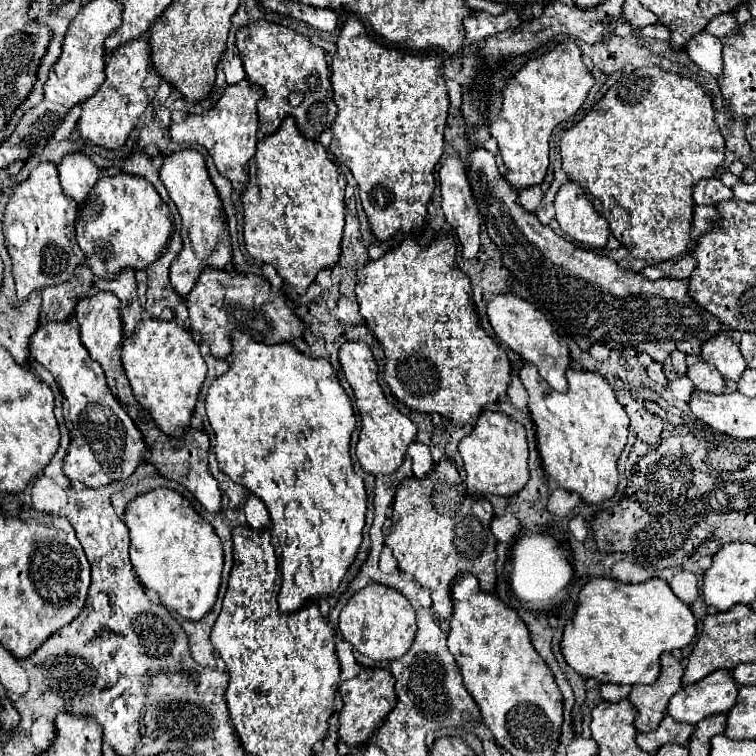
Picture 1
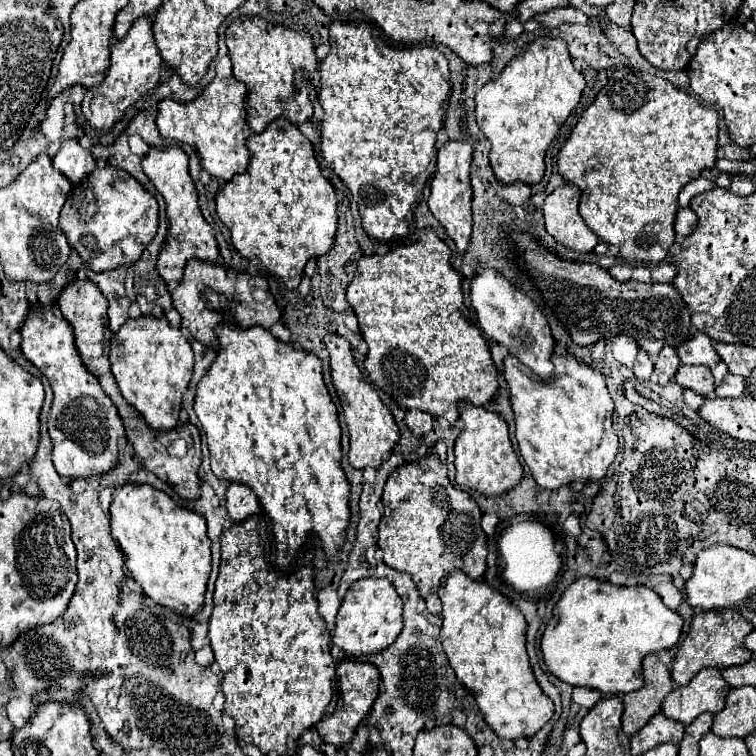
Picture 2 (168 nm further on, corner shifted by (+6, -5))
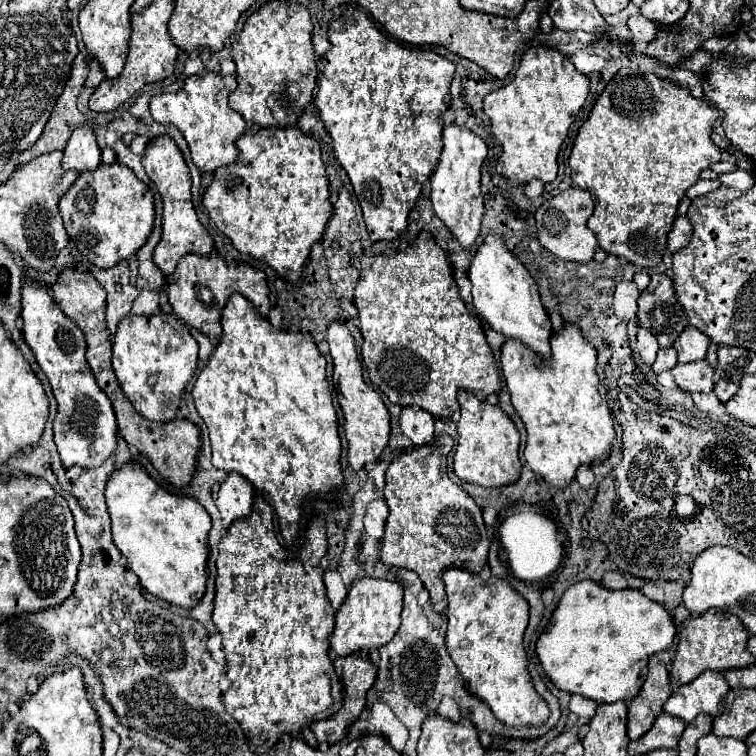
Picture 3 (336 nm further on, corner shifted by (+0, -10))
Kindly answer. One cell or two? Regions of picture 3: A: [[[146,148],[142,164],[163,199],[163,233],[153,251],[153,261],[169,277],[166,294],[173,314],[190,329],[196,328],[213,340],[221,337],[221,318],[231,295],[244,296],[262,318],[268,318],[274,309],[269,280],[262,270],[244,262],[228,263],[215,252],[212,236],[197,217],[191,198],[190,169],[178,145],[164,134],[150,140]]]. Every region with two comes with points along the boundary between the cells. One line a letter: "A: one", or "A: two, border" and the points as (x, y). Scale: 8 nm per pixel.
A: two, border (214, 252), (205, 256), (197, 253), (187, 253), (178, 262), (170, 277)

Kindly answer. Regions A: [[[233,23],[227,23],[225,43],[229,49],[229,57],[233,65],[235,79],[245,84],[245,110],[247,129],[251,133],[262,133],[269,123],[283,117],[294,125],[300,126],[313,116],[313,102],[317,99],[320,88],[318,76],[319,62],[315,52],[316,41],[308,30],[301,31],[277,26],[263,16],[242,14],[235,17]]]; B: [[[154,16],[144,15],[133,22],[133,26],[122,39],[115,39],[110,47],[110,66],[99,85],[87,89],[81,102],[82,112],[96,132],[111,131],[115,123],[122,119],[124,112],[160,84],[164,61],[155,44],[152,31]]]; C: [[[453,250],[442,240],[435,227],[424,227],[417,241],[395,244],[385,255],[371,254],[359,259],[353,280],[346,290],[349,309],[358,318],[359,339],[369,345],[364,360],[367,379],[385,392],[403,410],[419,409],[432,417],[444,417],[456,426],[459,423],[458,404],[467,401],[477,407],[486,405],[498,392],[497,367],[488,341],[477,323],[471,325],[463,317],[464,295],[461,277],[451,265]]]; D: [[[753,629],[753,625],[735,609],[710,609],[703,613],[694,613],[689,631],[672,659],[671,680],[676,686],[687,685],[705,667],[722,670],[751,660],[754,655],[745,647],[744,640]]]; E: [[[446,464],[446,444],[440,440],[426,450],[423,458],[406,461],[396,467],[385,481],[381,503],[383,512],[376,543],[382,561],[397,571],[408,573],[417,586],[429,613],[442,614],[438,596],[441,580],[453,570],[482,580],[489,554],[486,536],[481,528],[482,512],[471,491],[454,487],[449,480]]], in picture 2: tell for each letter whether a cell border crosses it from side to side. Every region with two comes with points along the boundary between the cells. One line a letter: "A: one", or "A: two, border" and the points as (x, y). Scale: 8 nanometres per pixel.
A: one
B: one
C: one
D: one
E: one

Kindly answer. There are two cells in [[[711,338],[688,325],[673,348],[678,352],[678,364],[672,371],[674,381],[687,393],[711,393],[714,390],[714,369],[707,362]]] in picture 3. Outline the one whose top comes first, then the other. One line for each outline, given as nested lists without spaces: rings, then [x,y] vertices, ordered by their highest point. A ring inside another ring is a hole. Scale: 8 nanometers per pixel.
[[[688,325],[673,344],[673,348],[678,352],[678,363],[687,364],[705,360],[711,343],[711,338]]]
[[[707,359],[687,364],[678,363],[672,371],[674,381],[687,393],[711,393],[714,390],[714,369]]]

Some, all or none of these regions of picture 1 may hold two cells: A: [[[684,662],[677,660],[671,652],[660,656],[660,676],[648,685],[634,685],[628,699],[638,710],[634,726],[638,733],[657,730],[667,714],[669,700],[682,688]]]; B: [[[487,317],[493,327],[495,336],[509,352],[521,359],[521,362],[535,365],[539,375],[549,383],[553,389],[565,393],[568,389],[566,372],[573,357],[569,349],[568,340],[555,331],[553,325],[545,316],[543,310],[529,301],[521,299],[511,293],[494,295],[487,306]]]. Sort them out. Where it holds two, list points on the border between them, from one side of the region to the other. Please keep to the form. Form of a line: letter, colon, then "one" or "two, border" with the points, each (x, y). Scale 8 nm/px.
A: one
B: one

